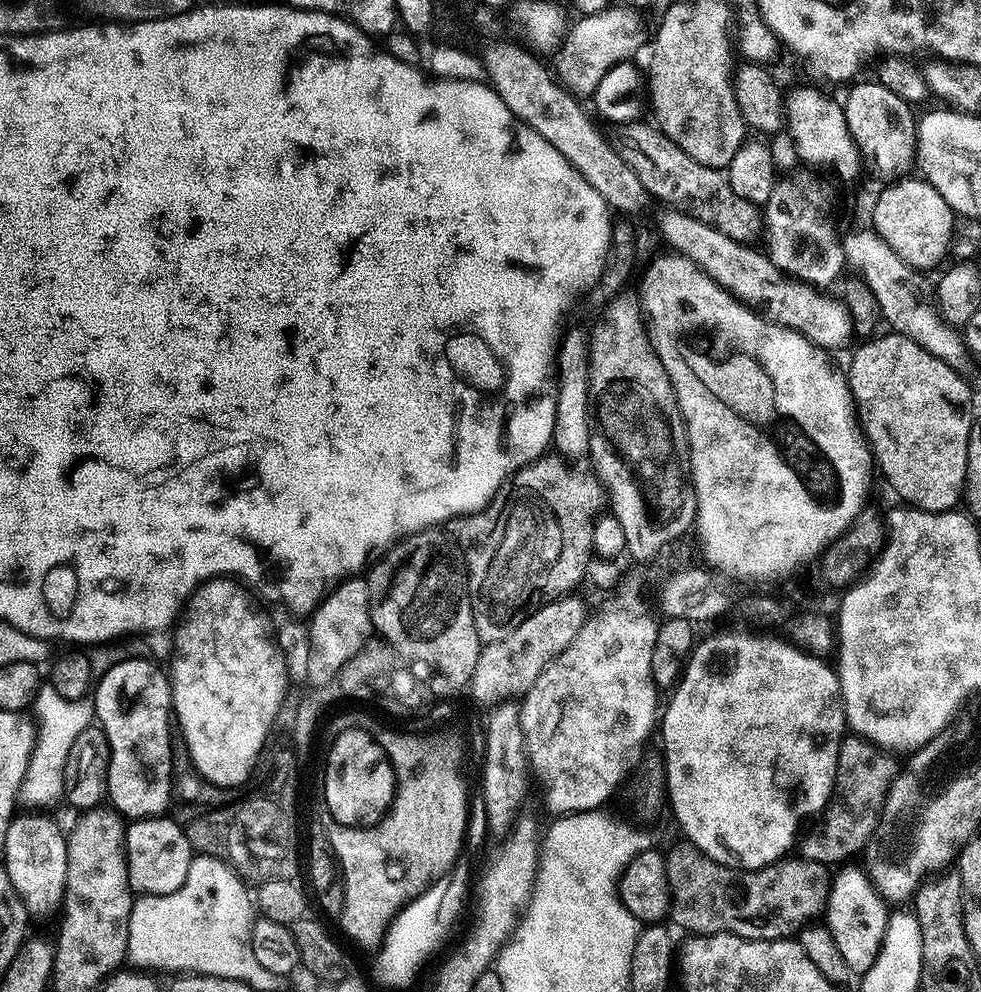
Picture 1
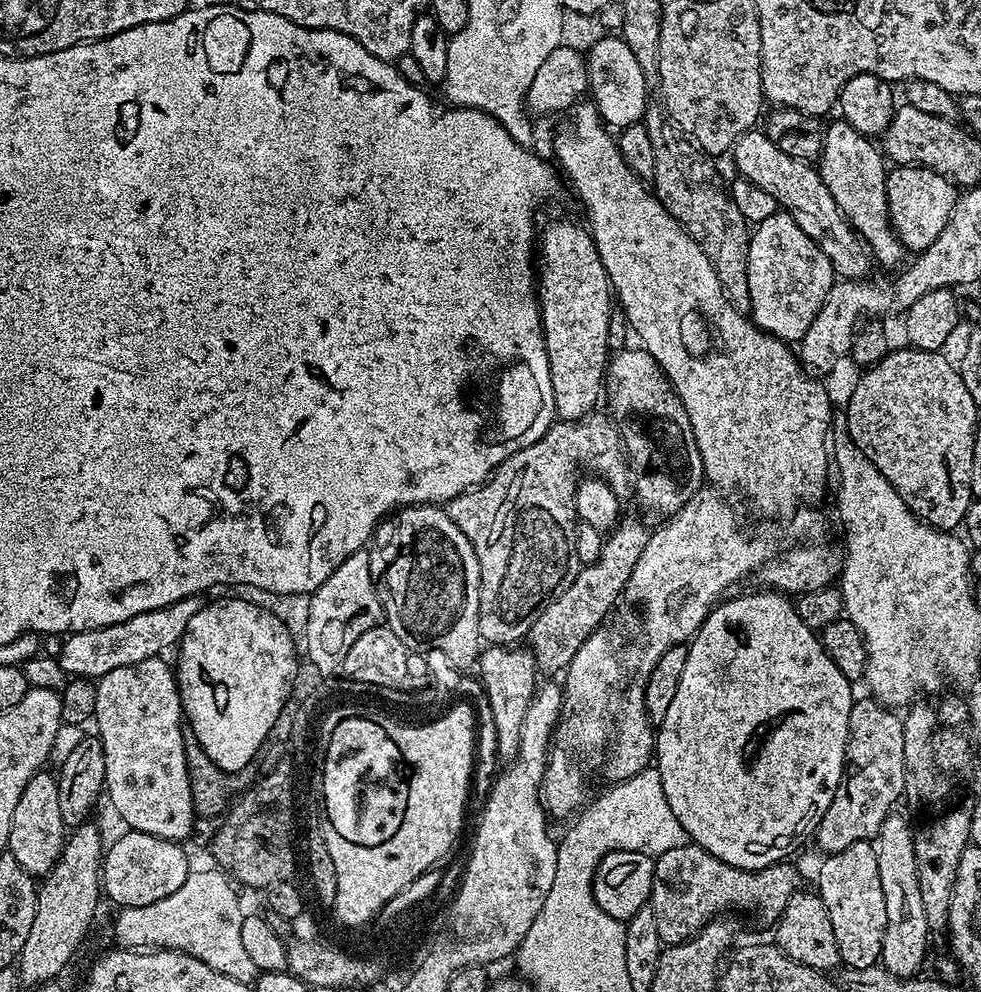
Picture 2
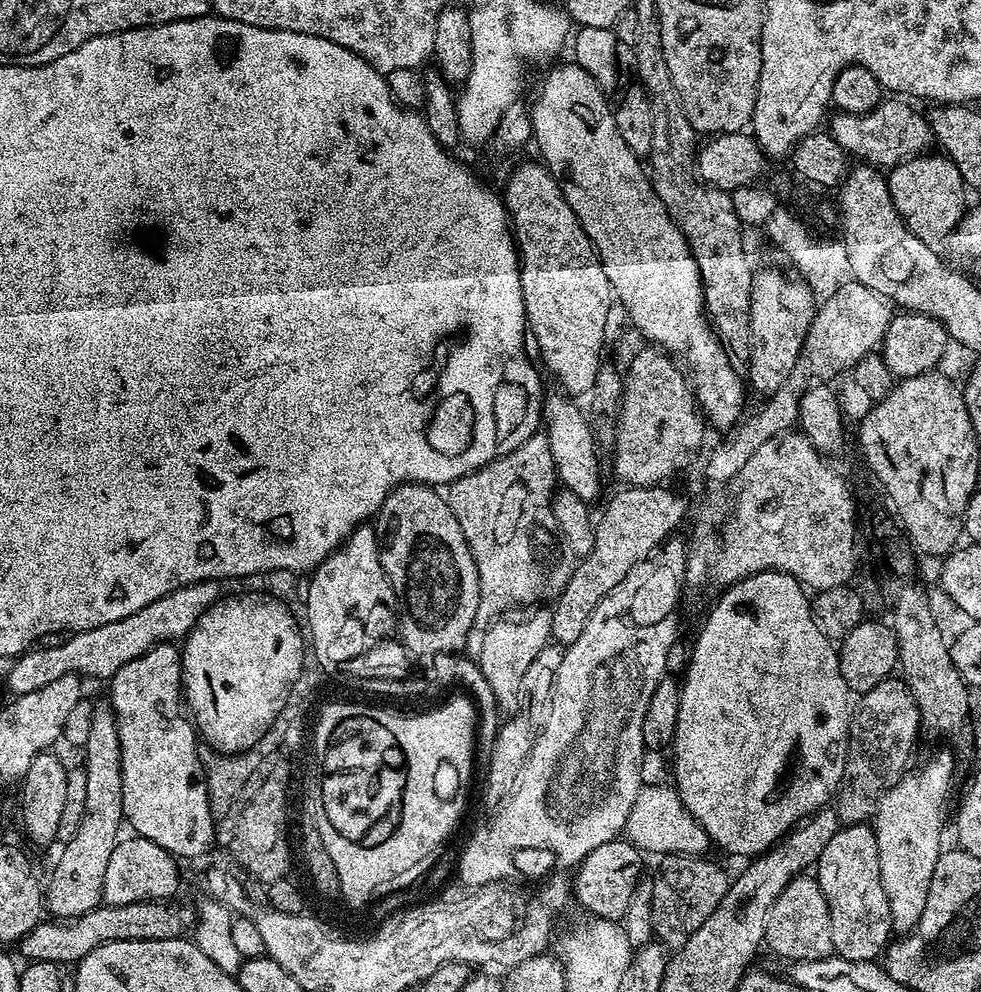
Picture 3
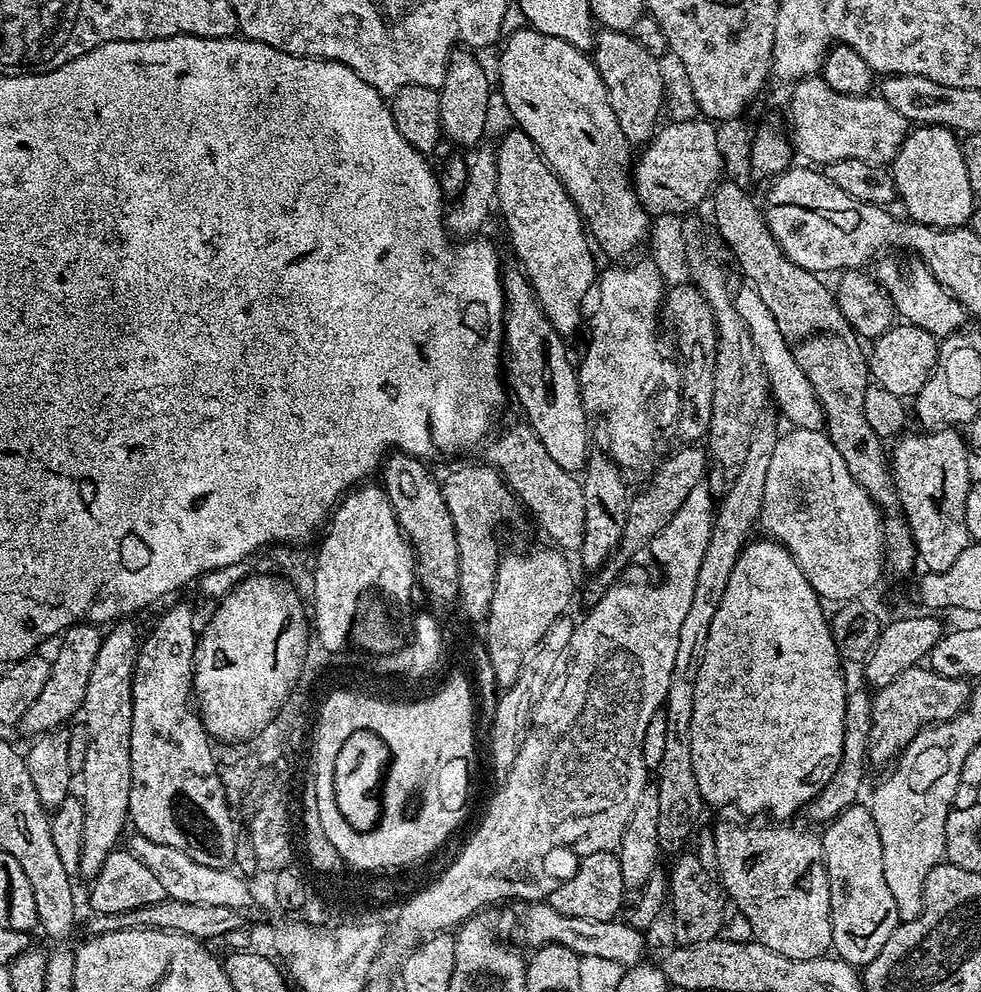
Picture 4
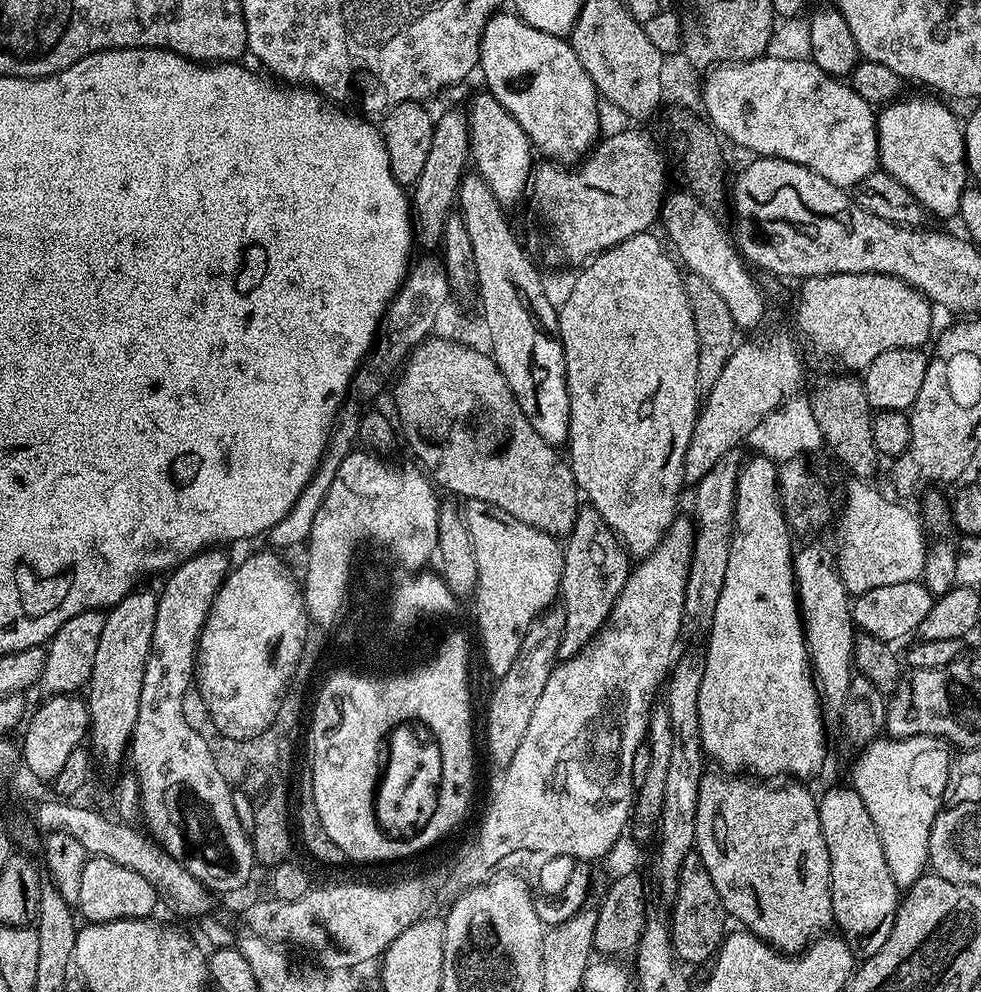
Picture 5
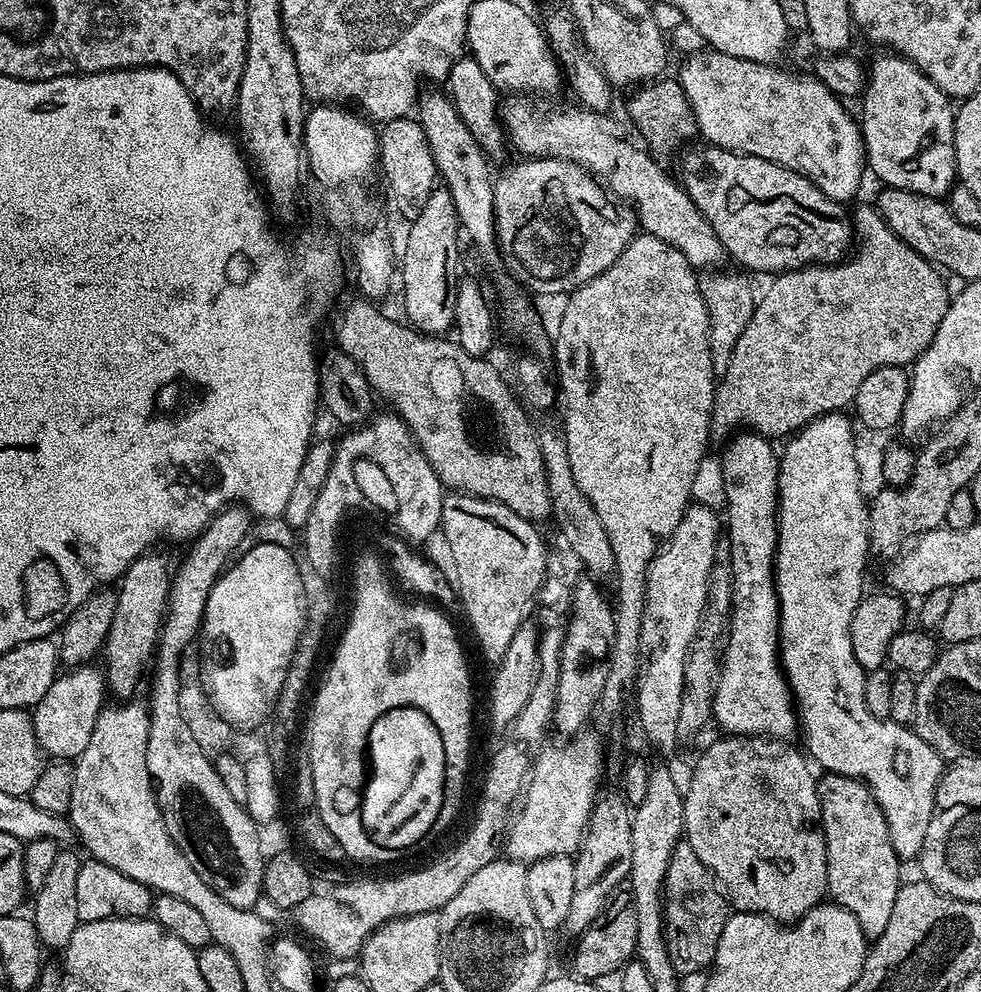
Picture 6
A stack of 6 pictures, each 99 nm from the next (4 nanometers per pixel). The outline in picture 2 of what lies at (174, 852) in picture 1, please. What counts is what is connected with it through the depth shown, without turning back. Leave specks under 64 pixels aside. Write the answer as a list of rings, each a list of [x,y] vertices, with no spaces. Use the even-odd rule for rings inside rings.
[[[131,830],[125,831],[125,836],[120,836],[116,841],[107,845],[104,853],[104,863],[102,865],[102,890],[103,893],[116,903],[120,908],[133,908],[134,906],[150,906],[150,902],[159,902],[161,898],[166,898],[174,894],[186,882],[190,865],[188,856],[184,853],[183,843],[158,838],[154,834],[142,834]]]

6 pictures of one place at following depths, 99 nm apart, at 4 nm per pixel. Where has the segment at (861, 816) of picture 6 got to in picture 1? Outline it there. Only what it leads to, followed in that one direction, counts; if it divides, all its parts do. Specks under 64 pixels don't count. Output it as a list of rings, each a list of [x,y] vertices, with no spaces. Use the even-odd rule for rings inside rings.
[[[856,862],[845,863],[833,875],[826,909],[826,927],[838,945],[849,973],[863,974],[870,970],[870,966],[874,966],[874,960],[884,944],[889,915],[889,901],[880,895],[861,865],[859,868]]]

